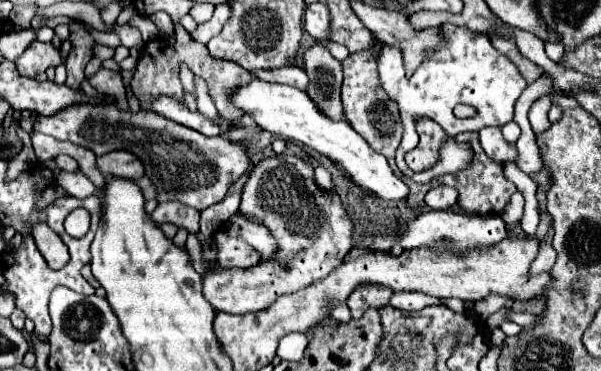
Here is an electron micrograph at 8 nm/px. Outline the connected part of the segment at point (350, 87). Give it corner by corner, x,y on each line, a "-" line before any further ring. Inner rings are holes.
377,41
371,51
353,53
343,61
345,79
343,79
341,101
343,101
343,109
345,109
345,117
347,117
349,125
355,127
355,131
371,145
373,151
385,155
393,173
397,173
399,169
395,165
395,149
399,147
403,127
399,121
397,105
385,95
385,91
381,89
379,77
377,77
377,57
379,57
381,47
383,47
383,43

